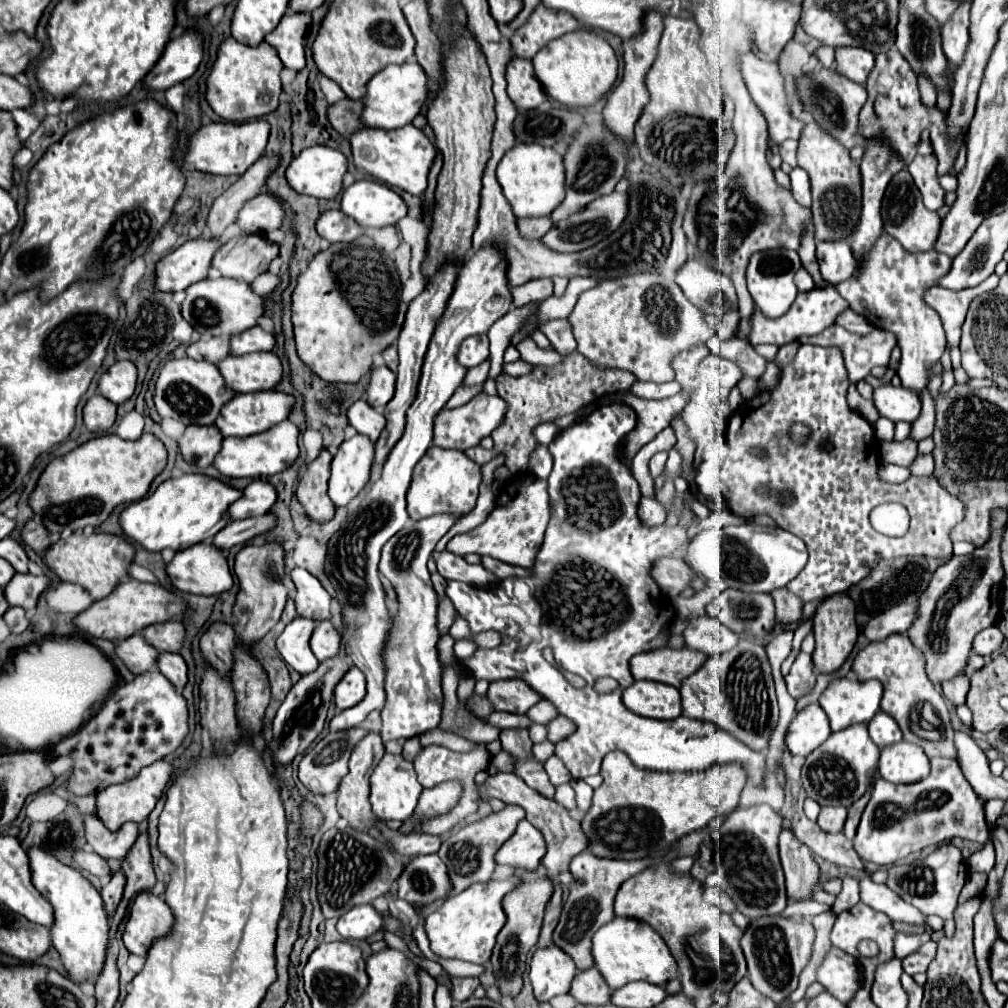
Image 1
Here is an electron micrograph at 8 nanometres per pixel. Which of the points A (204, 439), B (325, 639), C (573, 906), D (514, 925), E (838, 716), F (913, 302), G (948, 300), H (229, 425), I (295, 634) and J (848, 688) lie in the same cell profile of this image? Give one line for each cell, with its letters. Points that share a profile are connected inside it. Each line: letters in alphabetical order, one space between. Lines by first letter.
A
B
C
D
E J
F
G
H
I

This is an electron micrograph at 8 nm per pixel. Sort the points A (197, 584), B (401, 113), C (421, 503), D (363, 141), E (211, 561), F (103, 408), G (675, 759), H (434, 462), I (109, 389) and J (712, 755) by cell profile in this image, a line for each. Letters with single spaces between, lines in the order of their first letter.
A E
B
C H
D
F
G J
I

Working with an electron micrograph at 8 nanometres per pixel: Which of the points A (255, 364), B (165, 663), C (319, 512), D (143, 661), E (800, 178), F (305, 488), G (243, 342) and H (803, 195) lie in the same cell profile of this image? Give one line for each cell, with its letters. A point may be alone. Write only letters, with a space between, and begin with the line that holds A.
A
B
C F
D
E H
G

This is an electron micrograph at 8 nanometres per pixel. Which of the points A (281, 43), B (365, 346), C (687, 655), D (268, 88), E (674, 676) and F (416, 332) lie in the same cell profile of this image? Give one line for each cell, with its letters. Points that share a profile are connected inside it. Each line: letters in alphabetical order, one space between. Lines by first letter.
A
B
C E
D
F

